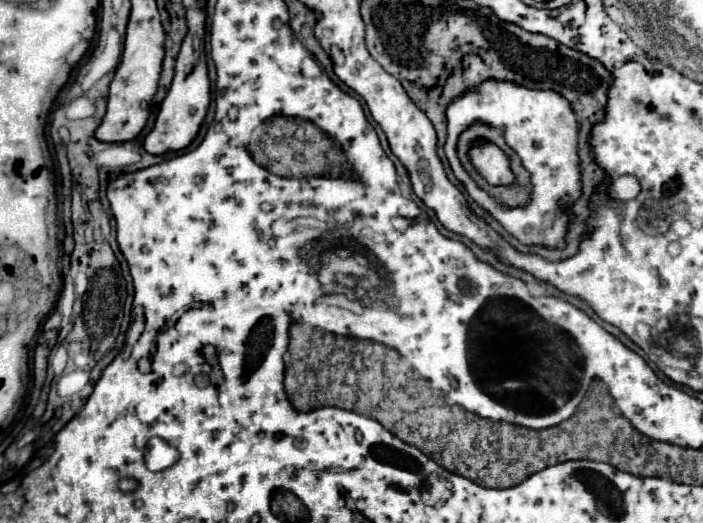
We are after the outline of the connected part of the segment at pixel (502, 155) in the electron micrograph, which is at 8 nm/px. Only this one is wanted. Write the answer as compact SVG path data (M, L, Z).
M487 139L473 141L469 149L469 159L477 173L489 183L489 185L513 185L515 175L511 171L511 159L509 155L497 147L495 143Z

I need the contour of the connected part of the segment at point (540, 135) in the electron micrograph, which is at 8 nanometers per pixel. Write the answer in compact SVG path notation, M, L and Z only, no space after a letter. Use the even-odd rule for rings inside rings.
M489 79L475 85L472 90L457 98L446 109L447 137L444 145L449 165L455 177L465 185L467 193L485 211L497 219L503 229L519 239L523 245L539 245L545 249L565 249L567 231L575 215L569 211L575 201L583 195L583 169L579 161L579 119L561 93L551 89L523 89L511 81L499 81L499 85L489 85ZM483 89L495 89L495 93L483 93ZM476 121L499 127L505 141L515 149L523 161L523 167L531 173L533 199L523 209L505 209L489 193L479 189L475 181L467 175L457 159L457 139L462 131Z

